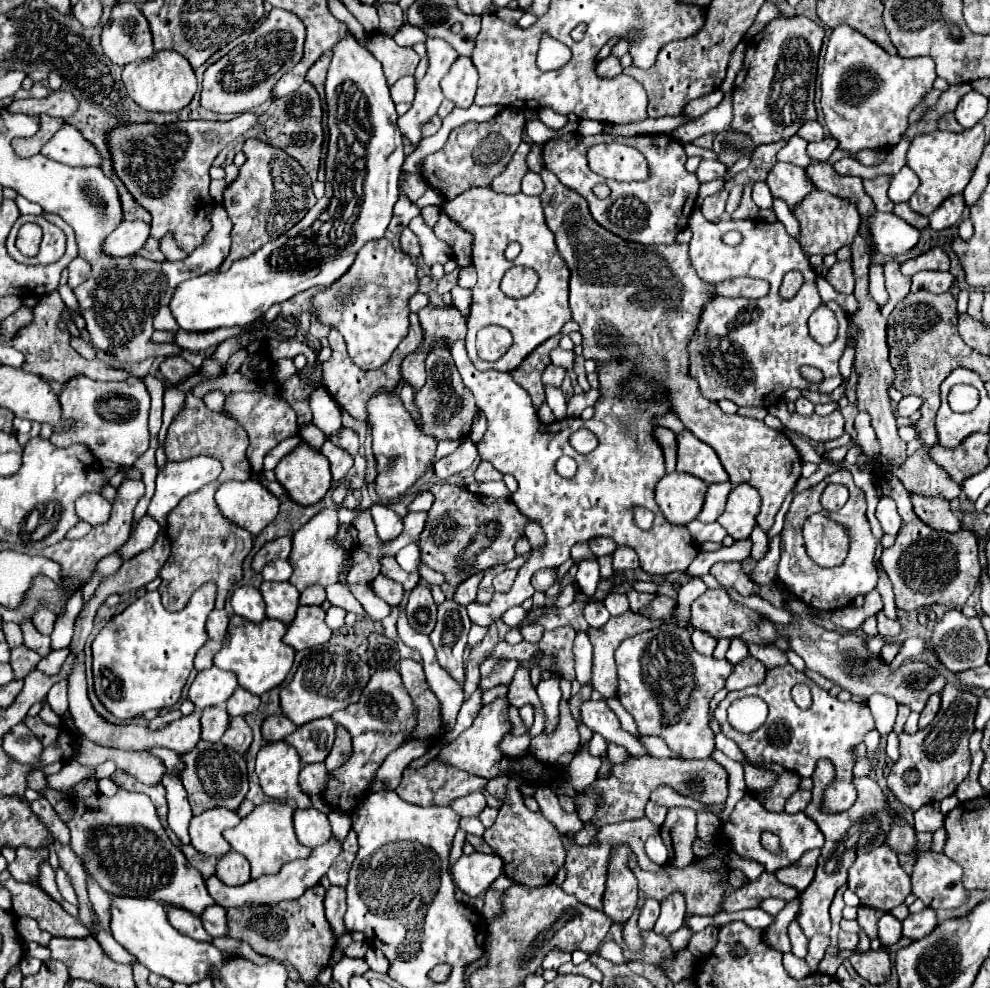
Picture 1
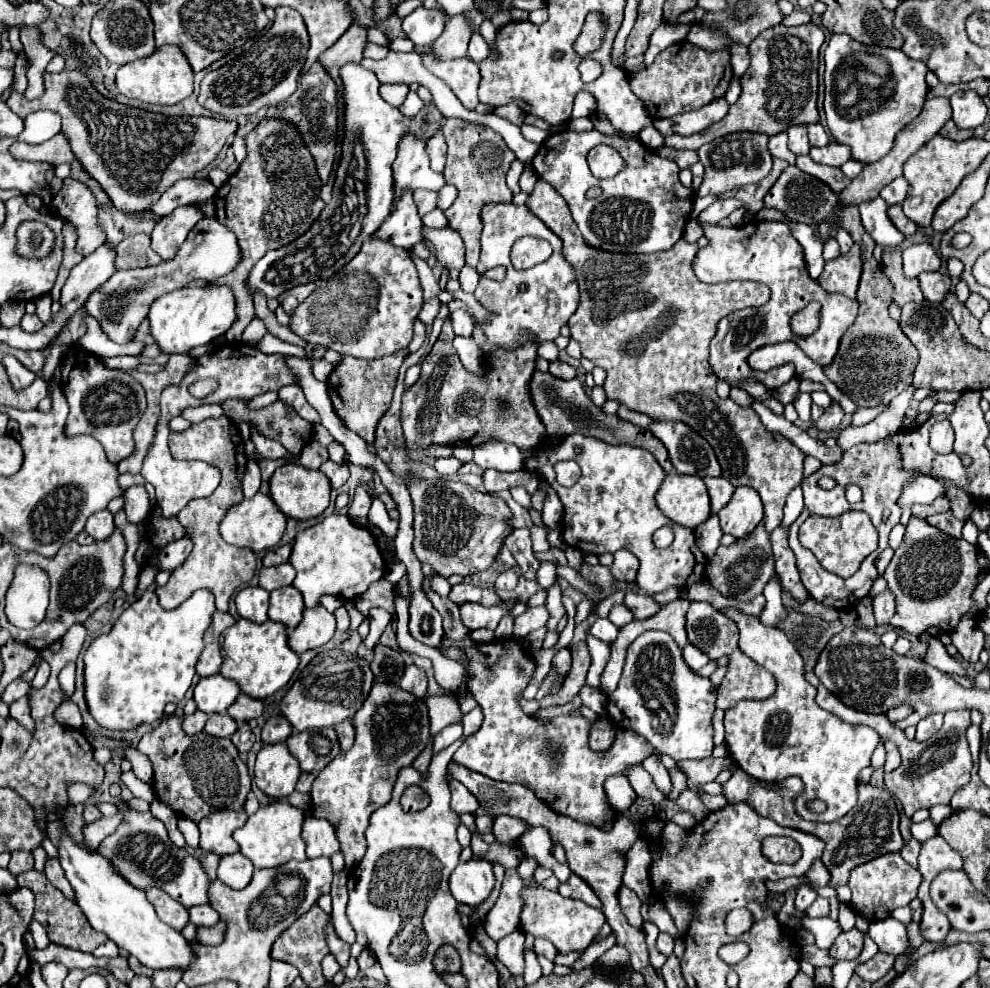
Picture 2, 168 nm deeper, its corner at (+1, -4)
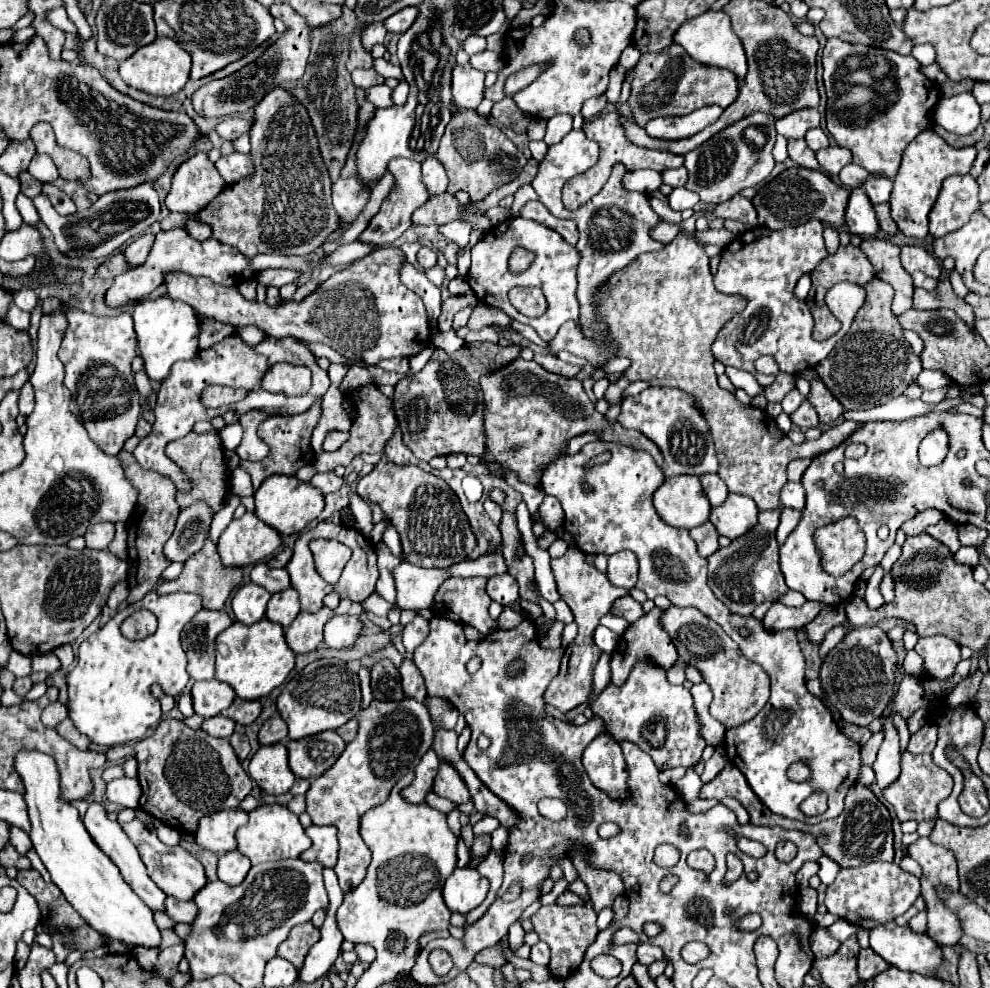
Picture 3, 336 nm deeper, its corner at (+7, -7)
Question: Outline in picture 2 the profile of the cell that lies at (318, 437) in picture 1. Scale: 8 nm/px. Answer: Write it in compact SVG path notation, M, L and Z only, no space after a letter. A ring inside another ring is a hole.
M311 441L311 443L303 449L299 463L301 463L303 467L307 467L307 469L317 469L317 467L319 467L323 461L327 461L327 459L329 459L327 449L325 449L323 445L319 445L317 441Z

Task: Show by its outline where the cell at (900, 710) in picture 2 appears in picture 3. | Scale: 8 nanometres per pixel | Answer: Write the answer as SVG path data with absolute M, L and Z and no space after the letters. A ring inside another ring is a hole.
M905 675L899 685L899 691L893 700L893 708L903 716L909 718L915 710L925 708L925 694L920 679L916 676Z

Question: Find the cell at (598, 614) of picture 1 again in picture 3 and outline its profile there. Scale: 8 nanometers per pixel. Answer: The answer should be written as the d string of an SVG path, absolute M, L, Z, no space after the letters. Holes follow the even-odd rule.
M597 626L595 634L593 634L593 642L597 644L597 648L607 652L607 654L611 654L615 650L617 640L619 640L619 636L615 632L611 632L609 628L605 628L605 626Z

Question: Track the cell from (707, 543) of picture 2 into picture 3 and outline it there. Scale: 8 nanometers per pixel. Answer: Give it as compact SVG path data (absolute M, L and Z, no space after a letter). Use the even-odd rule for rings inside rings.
M705 522L691 530L691 538L697 542L697 550L703 558L719 550L719 534L711 522Z

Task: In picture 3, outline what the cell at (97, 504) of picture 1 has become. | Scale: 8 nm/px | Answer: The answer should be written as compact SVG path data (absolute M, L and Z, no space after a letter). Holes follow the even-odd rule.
M99 522L99 524L93 524L93 526L85 532L87 548L95 548L95 550L107 548L109 542L113 540L113 534L115 534L113 522Z

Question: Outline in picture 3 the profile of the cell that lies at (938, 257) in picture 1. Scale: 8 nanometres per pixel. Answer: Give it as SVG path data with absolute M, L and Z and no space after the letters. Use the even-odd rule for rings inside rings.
M903 246L901 248L901 264L909 274L913 274L917 270L925 272L931 278L939 278L939 274L941 274L941 262L937 258L933 258L921 246Z

